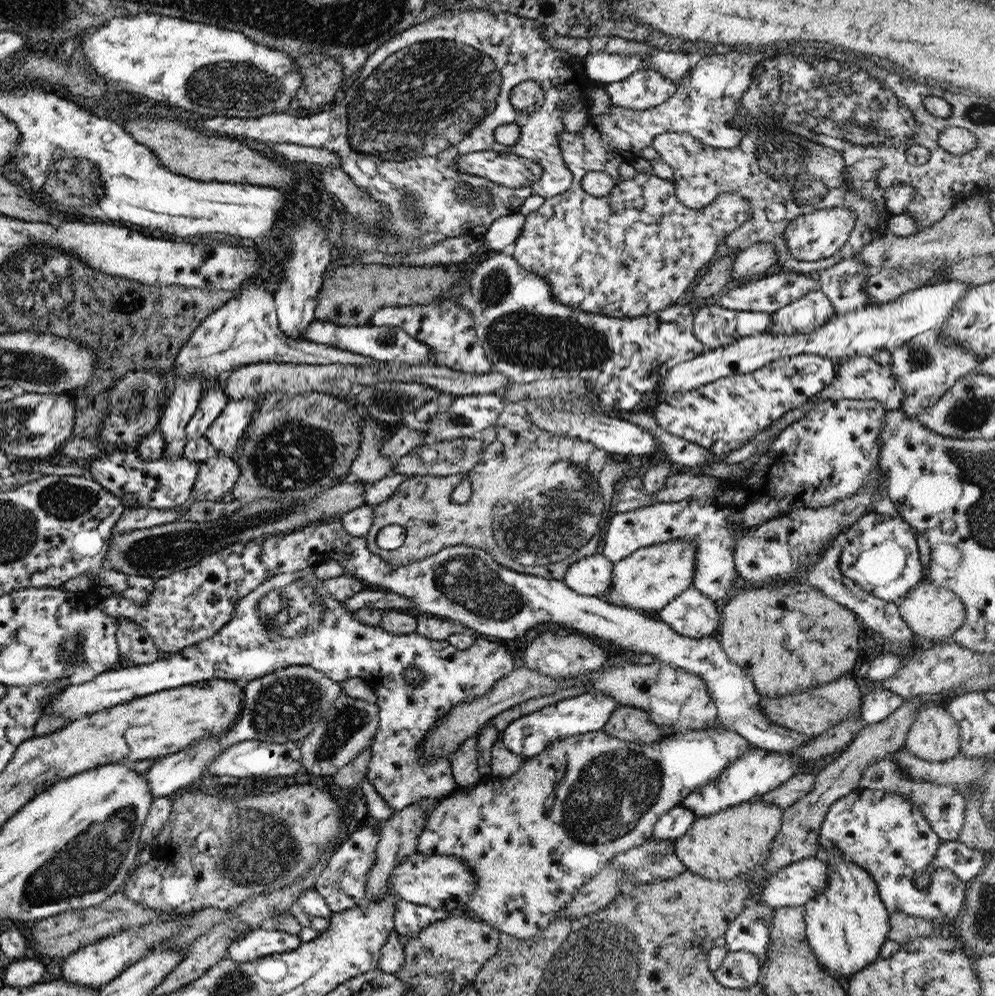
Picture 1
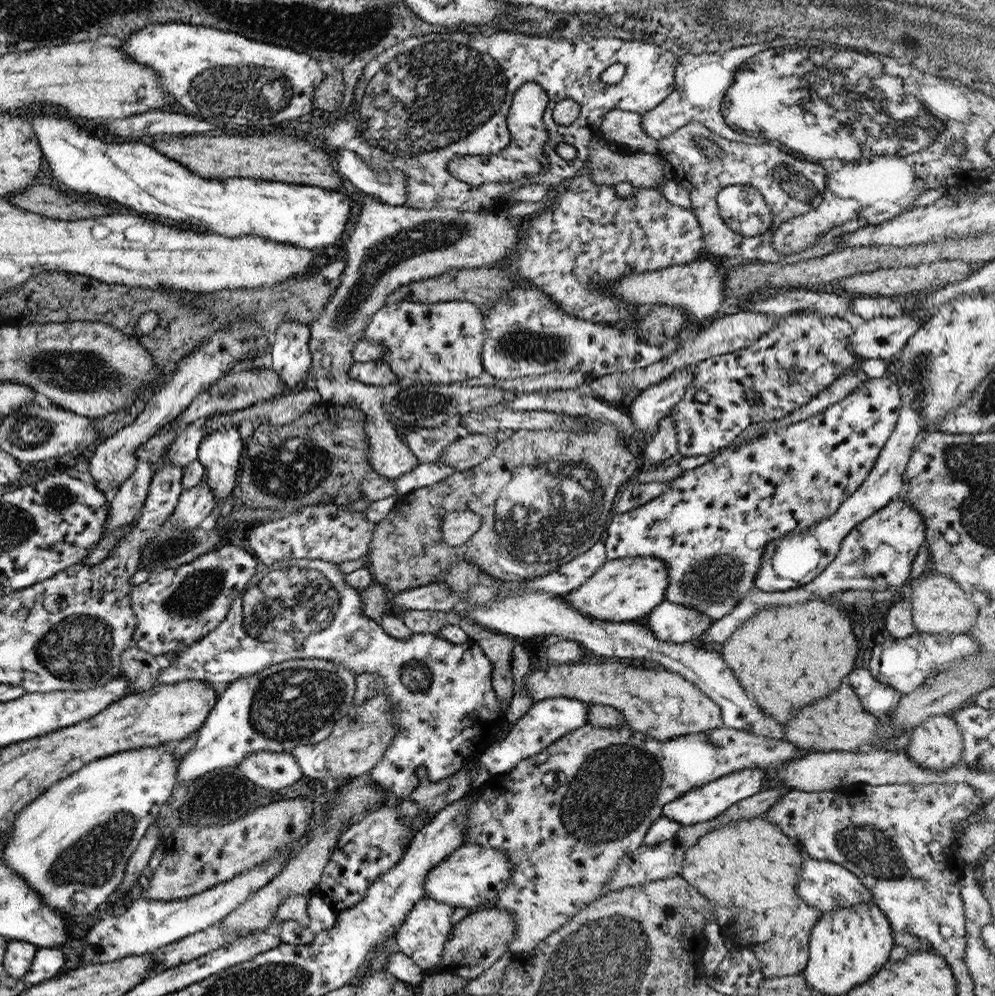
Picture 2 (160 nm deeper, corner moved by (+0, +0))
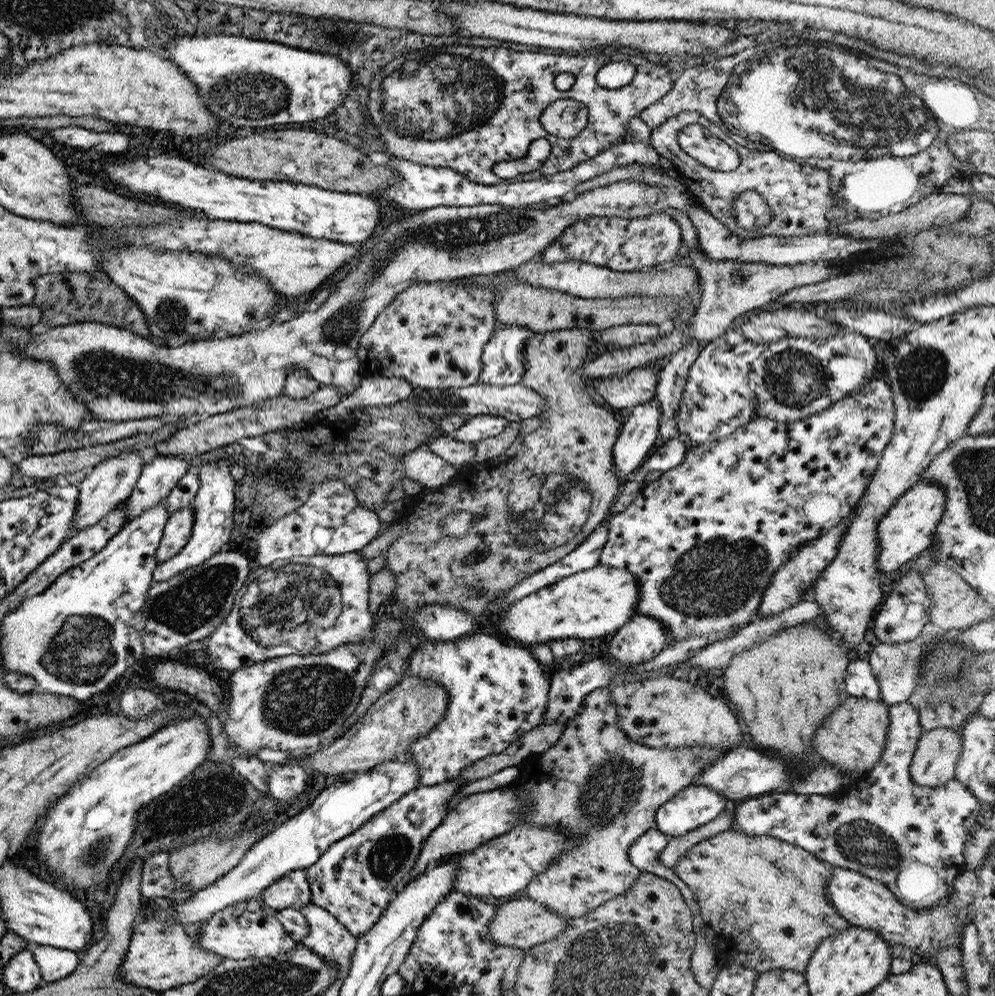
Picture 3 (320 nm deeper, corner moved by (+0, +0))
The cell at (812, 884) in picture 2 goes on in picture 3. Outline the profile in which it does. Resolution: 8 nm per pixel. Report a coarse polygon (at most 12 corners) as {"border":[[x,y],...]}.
{"border":[[832,867],[825,894],[850,924],[916,960],[969,925],[976,873],[952,880],[946,905],[902,905],[881,883]]}

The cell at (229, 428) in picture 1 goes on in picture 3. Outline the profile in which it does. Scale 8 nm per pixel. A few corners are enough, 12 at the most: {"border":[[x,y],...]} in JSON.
{"border":[[203,462],[183,548],[158,563],[163,582],[226,549],[235,481],[232,465]]}

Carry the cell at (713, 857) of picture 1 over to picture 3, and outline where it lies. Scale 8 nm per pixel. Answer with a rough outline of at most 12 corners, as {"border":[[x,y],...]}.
{"border":[[727,830],[670,870],[719,968],[805,971],[832,869]]}

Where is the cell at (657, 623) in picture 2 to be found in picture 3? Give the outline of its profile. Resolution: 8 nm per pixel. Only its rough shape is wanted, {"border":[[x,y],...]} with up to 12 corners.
{"border":[[634,615],[607,636],[618,664],[649,662],[664,648],[655,617]]}

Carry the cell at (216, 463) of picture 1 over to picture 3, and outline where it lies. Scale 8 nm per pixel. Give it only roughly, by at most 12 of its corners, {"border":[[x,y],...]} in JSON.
{"border":[[190,505],[167,517],[154,556],[175,556],[193,526]]}

